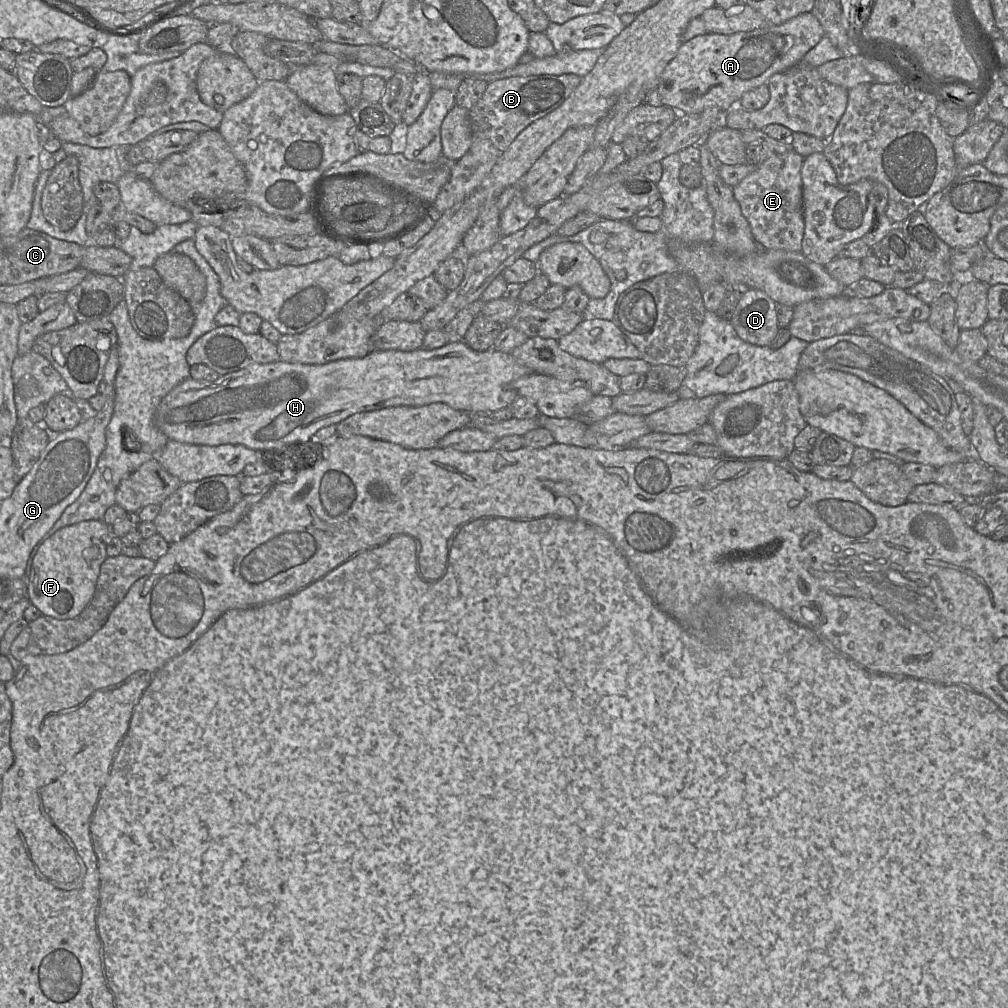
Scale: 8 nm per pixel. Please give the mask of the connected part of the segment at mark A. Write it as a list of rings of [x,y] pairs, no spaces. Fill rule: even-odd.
[[[812,12],[802,13],[780,25],[768,22],[767,25],[753,31],[730,35],[706,33],[696,36],[682,43],[675,57],[667,64],[652,100],[672,107],[680,114],[697,114],[710,107],[718,107],[723,112],[728,112],[734,106],[739,105],[745,92],[768,84],[772,75],[799,63],[824,36],[824,28]]]

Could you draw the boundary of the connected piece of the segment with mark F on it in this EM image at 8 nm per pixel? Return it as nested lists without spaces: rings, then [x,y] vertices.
[[[86,520],[65,526],[50,536],[38,549],[27,581],[27,598],[44,616],[72,619],[94,596],[102,563],[108,557],[106,546],[113,536],[103,520]]]

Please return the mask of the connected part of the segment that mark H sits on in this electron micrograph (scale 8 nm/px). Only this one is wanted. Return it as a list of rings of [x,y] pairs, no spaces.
[[[463,340],[444,346],[414,351],[374,350],[363,358],[350,358],[326,364],[289,363],[282,360],[251,364],[220,376],[213,382],[187,378],[161,401],[155,424],[170,440],[186,444],[217,446],[240,444],[265,451],[291,443],[306,443],[323,427],[337,425],[347,417],[396,406],[420,407],[444,403],[453,409],[473,414],[491,414],[510,406],[518,397],[513,382],[533,373],[518,363],[512,354],[492,348],[484,352],[471,349]]]

